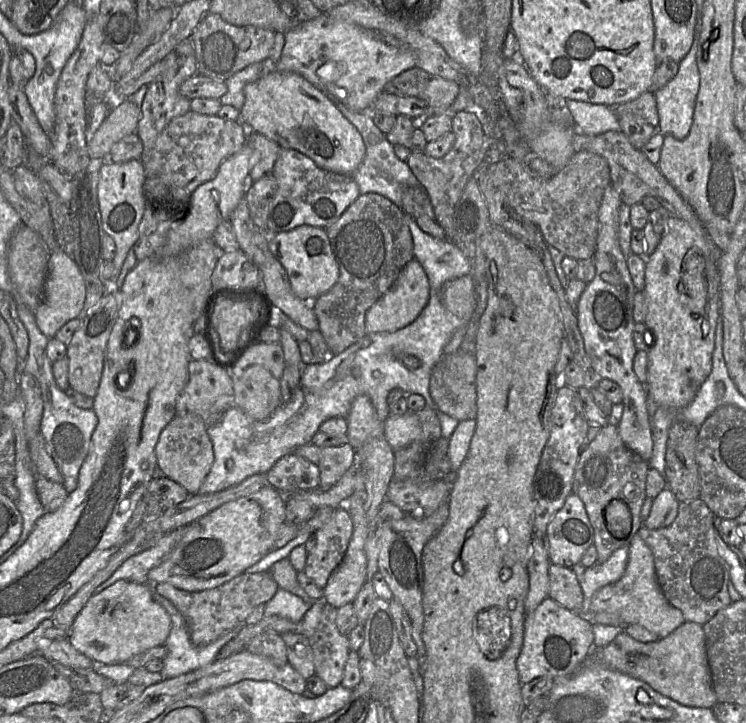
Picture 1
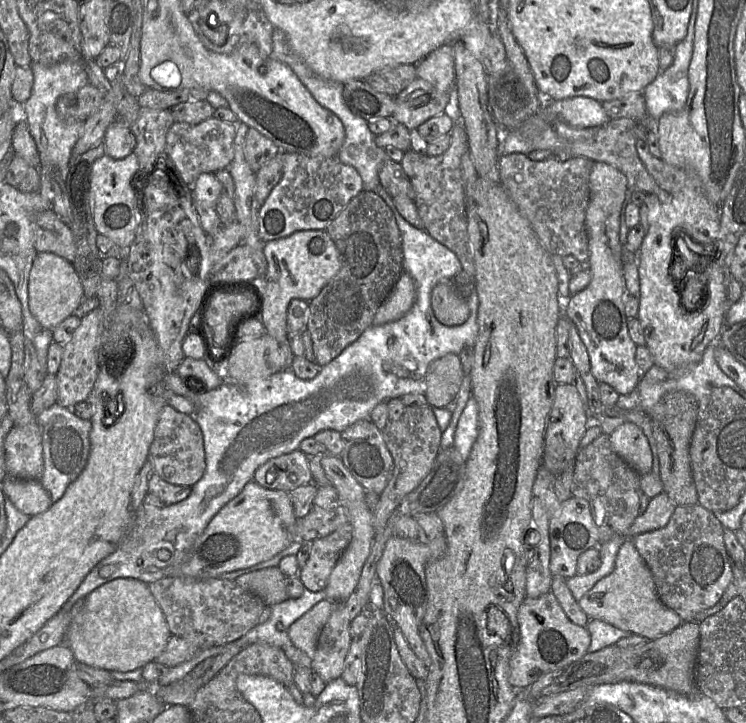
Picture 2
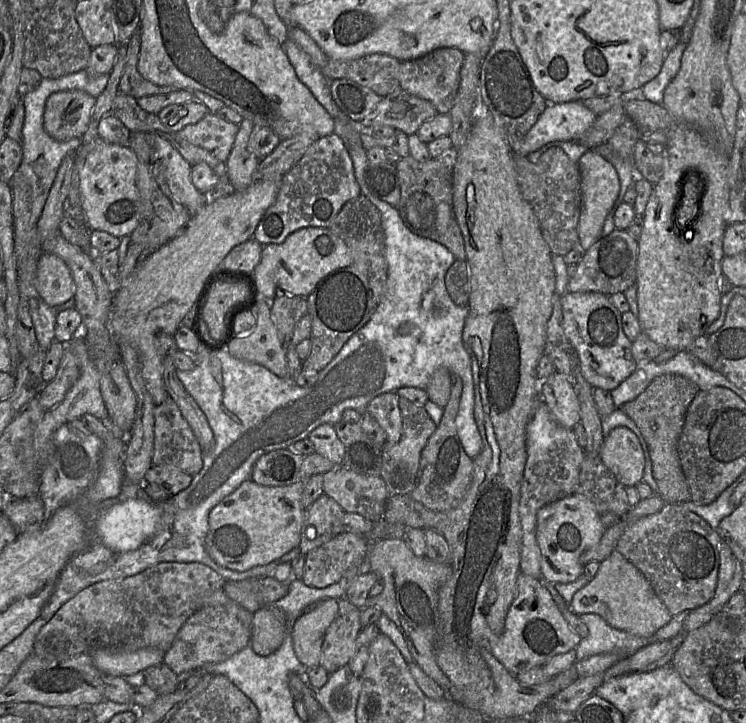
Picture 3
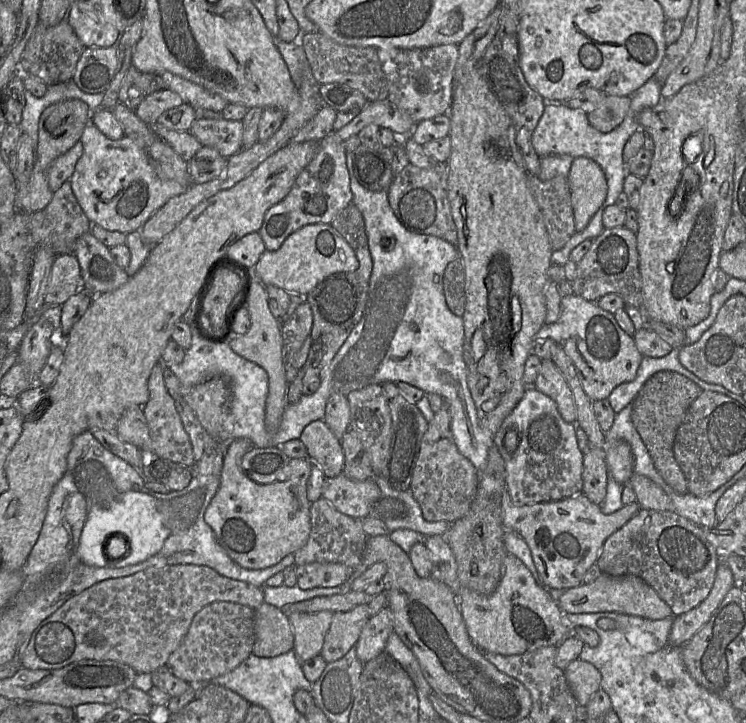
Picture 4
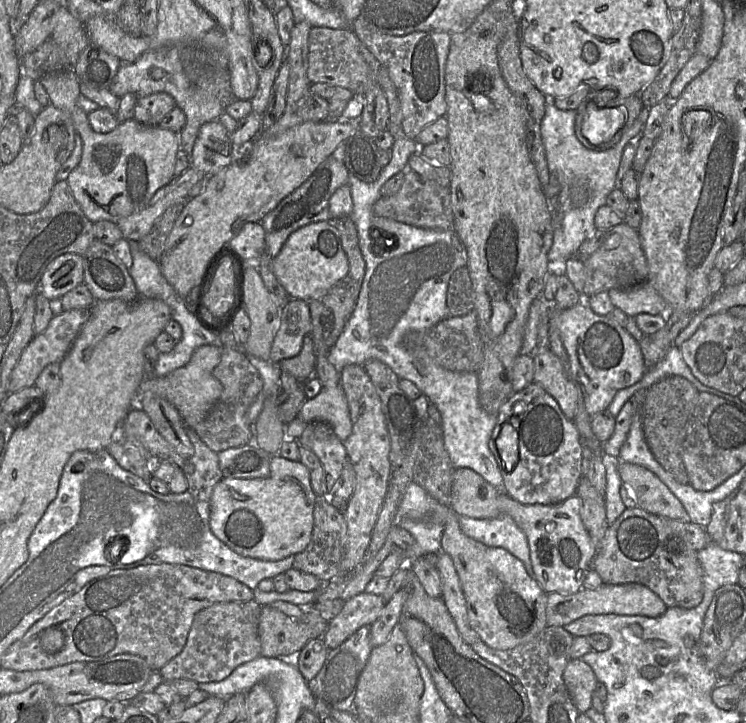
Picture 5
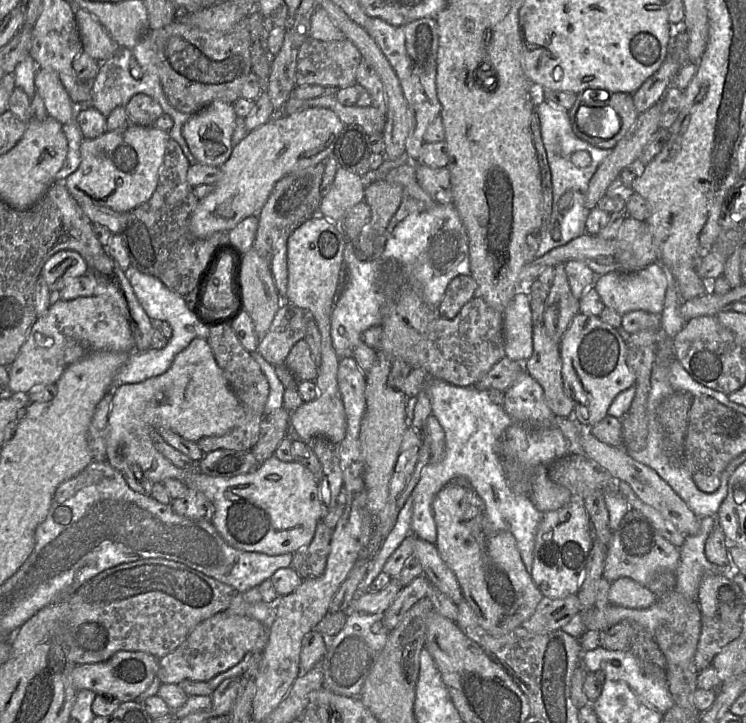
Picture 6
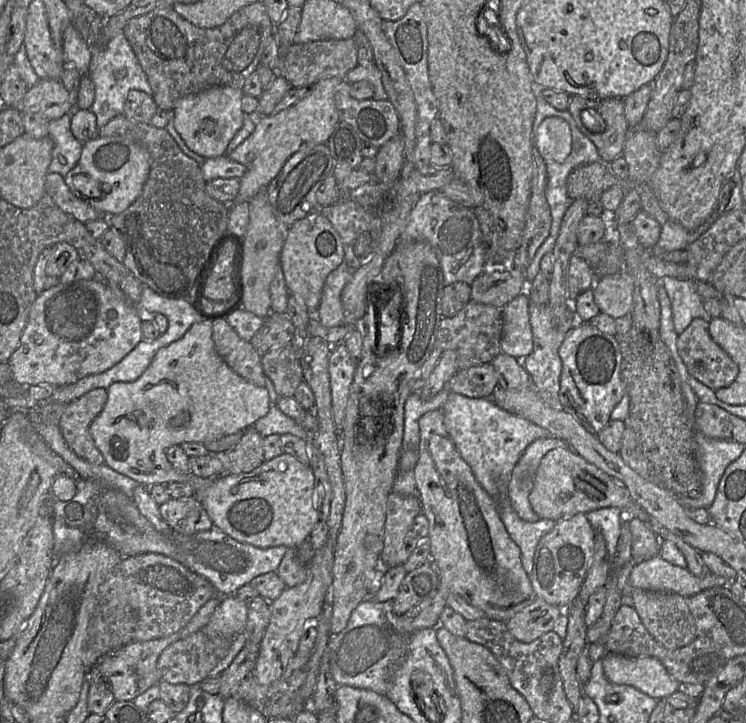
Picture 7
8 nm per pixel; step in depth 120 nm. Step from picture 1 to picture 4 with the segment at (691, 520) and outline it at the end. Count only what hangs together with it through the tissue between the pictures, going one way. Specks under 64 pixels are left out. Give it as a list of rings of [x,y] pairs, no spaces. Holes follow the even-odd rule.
[[[640,509],[625,525],[606,539],[596,561],[603,574],[612,577],[634,575],[643,579],[670,607],[675,617],[694,609],[707,598],[714,585],[718,564],[717,550],[707,540],[701,526],[678,515],[674,510],[647,509]]]

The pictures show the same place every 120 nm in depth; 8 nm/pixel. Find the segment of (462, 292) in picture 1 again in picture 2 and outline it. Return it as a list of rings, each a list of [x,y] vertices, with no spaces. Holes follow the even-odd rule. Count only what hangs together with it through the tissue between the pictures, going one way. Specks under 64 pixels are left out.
[[[441,280],[435,285],[431,306],[436,319],[447,326],[460,325],[470,315],[467,300],[459,295],[452,280]]]

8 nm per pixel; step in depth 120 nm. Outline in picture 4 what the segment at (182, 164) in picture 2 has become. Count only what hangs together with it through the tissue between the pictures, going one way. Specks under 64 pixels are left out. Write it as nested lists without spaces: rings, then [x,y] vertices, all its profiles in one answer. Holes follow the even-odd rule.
[[[198,117],[189,131],[203,146],[216,149],[225,158],[243,149],[243,122],[240,120]]]

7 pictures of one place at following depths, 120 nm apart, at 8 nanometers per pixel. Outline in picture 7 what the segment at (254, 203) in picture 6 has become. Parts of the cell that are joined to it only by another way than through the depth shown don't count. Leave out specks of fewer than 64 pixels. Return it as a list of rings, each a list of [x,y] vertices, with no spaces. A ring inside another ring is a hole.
[[[338,77],[320,80],[311,86],[309,93],[296,104],[275,114],[257,117],[253,133],[230,154],[226,154],[231,160],[244,165],[246,168],[245,174],[239,179],[240,188],[237,196],[231,203],[224,203],[228,208],[238,203],[249,202],[260,191],[266,190],[267,186],[278,175],[285,162],[303,146],[328,142],[331,134],[340,122],[339,112],[335,102],[335,93],[344,80]]]

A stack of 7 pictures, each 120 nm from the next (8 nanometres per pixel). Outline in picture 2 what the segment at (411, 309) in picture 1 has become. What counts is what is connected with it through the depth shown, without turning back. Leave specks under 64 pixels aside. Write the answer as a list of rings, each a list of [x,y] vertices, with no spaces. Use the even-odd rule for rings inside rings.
[[[403,271],[390,294],[379,306],[372,325],[379,326],[399,320],[412,308],[415,299],[415,282]]]

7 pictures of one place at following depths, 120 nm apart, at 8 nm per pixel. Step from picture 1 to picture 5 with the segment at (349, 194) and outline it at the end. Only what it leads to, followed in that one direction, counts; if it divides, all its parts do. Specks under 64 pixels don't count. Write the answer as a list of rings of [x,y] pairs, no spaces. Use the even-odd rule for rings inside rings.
[[[330,155],[302,185],[263,217],[260,223],[265,232],[266,251],[272,258],[279,254],[287,238],[297,229],[310,223],[330,221],[329,199],[338,188],[349,182],[348,175],[344,163]]]

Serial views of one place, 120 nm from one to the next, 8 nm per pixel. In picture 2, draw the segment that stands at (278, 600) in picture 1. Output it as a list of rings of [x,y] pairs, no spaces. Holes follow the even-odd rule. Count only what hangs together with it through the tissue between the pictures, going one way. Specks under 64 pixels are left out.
[[[305,588],[300,597],[288,598],[270,606],[269,619],[265,623],[258,623],[247,634],[239,638],[239,645],[245,648],[253,643],[266,643],[281,648],[290,660],[292,647],[288,634],[290,626],[323,599],[326,599],[324,590],[314,592]]]

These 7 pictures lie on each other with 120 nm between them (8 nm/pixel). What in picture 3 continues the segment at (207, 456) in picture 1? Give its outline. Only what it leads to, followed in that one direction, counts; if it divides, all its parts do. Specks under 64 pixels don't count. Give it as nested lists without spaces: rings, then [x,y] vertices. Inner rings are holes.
[[[169,396],[154,409],[153,465],[172,465],[192,476],[203,467],[203,453],[200,444],[175,401]]]

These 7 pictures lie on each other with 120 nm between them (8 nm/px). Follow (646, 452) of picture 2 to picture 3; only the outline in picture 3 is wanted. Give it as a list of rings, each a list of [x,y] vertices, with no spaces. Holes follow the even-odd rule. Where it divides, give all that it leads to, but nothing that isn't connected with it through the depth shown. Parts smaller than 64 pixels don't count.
[[[617,427],[613,429],[609,435],[604,438],[600,450],[600,457],[604,465],[610,470],[616,480],[626,488],[633,486],[636,487],[640,482],[642,482],[645,457],[637,436],[630,429],[626,427]]]

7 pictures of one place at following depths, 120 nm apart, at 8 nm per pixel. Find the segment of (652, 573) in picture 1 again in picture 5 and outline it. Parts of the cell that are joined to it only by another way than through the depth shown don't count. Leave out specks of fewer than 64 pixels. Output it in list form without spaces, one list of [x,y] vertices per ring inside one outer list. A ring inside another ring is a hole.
[[[603,584],[596,589],[581,589],[575,594],[549,593],[546,604],[548,627],[564,627],[585,615],[617,614],[659,617],[667,610],[665,603],[648,587],[637,584]]]

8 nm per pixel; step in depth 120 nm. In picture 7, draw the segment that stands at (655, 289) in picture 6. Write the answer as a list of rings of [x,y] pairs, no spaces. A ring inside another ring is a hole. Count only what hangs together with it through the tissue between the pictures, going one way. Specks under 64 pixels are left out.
[[[625,271],[596,279],[592,289],[600,312],[614,319],[630,315],[633,290],[633,280]]]

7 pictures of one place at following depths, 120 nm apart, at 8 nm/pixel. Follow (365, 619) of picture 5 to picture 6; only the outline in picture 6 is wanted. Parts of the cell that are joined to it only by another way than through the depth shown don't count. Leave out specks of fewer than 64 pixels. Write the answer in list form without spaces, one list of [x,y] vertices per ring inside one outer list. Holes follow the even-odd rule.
[[[391,578],[389,583],[378,592],[365,592],[352,600],[345,612],[362,612],[367,614],[384,613],[394,598],[398,595],[401,584],[397,578]]]

